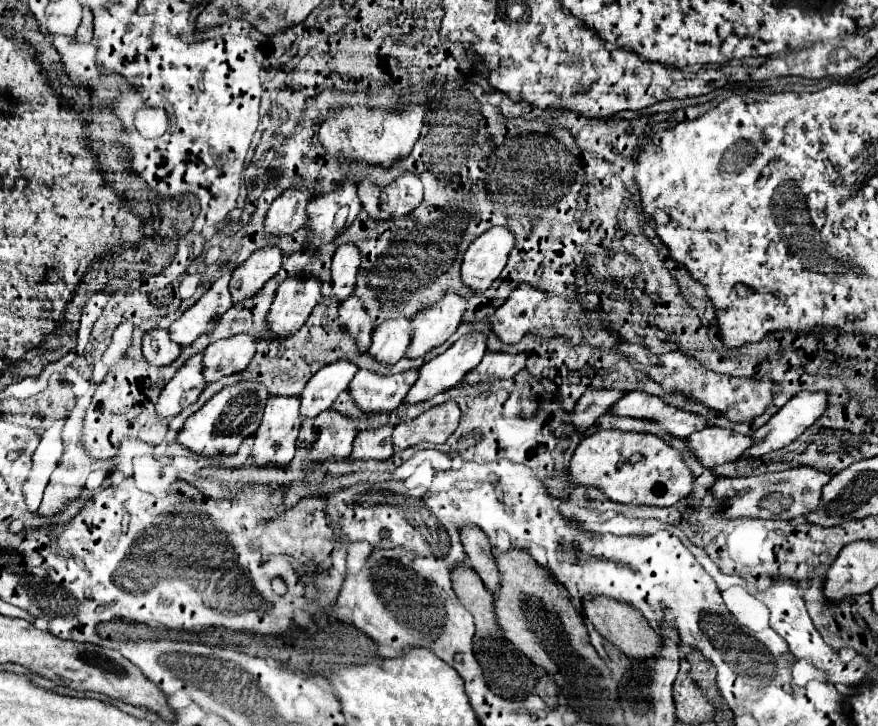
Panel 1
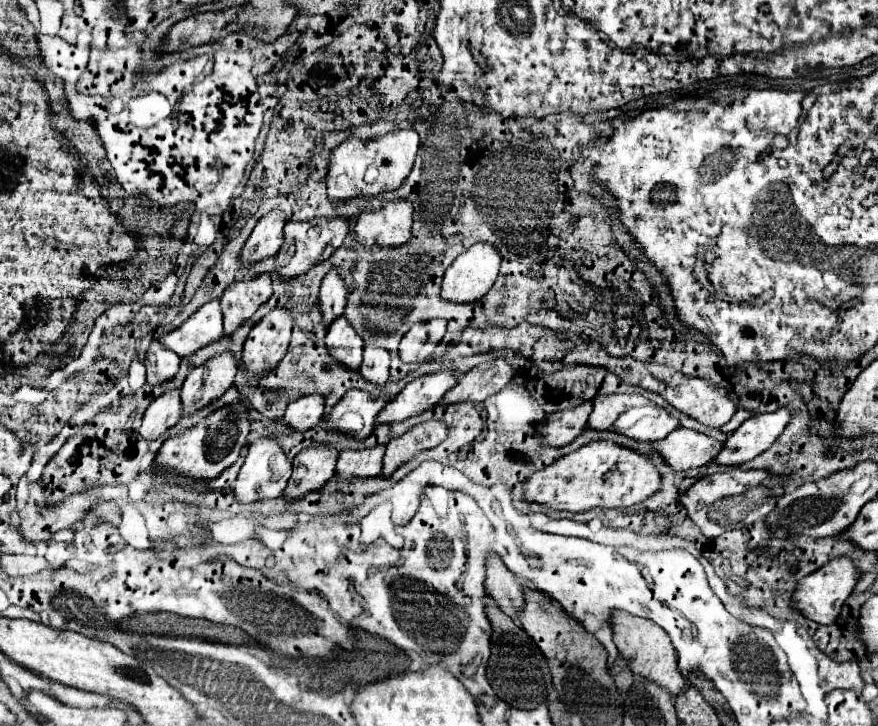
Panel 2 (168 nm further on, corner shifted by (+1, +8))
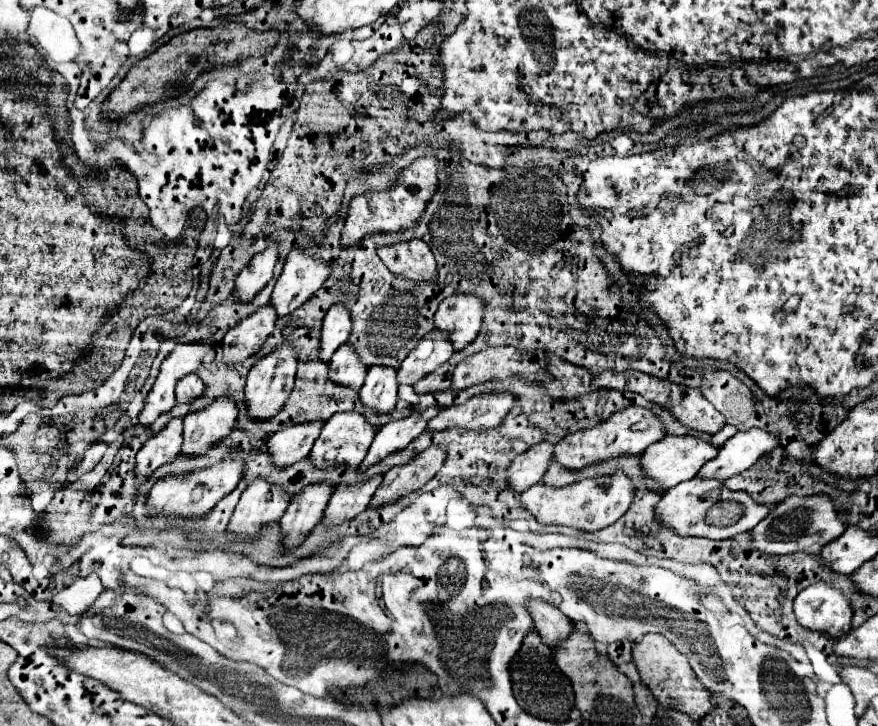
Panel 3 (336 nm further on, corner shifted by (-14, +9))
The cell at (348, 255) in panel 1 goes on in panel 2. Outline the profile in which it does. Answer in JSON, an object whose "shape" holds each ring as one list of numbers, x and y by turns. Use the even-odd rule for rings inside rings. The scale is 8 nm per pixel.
{"shape":[[333,266,327,276,321,282,321,294,319,294,319,304,323,312,323,320,329,326,331,320,341,316,345,312,349,290,345,286,345,280,339,274,339,268]]}

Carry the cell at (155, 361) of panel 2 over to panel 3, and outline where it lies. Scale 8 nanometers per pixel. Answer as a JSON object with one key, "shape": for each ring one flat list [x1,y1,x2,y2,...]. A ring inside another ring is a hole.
{"shape":[[196,373,186,375,184,379,180,379,180,383,176,387,176,401,178,403,192,403,194,399,202,397,204,391,206,391,204,383]]}

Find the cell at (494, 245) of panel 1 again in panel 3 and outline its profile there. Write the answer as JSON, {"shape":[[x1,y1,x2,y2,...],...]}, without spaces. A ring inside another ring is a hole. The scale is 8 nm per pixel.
{"shape":[[452,295,440,303,434,315,434,327,446,331,454,351,466,349,478,335,484,305,476,295]]}

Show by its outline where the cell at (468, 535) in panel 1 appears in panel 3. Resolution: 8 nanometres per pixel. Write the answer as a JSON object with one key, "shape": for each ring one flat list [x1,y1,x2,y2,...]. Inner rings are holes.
{"shape":[[530,599,528,601,528,611,534,617,534,625,536,625,538,635,542,637,542,641,548,647,560,645,574,631,572,621,560,609,548,605,546,601]]}

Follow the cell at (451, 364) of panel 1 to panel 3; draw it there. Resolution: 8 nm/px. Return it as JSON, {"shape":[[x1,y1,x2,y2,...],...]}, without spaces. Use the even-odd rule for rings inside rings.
{"shape":[[434,405,426,411,414,411,410,417,390,421,382,429,378,429,378,433,376,433,376,437,374,437,370,449,368,449,368,455,364,457,364,461,360,465,360,471,368,471,372,465,380,463,384,457,406,449,410,445,410,441,416,439,426,429,426,423,440,409,442,409,440,405]]}

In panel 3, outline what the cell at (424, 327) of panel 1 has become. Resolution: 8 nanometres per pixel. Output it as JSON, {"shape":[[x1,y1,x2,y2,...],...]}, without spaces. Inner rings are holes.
{"shape":[[430,331,398,367,398,385,414,385,422,377,444,365,452,357,452,353,454,351,452,343,448,343,448,335]]}

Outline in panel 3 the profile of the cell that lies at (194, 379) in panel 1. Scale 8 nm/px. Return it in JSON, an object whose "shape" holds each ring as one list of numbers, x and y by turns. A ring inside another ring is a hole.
{"shape":[[172,419,164,431,148,439,136,455,138,481,150,479,158,467,172,463,180,453,180,441,182,441,182,419]]}

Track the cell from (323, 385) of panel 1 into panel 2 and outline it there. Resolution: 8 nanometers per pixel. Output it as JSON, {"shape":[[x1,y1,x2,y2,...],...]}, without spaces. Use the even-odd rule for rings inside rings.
{"shape":[[307,394,301,400,293,400,285,410,285,422,295,430,309,430,317,426,323,416,325,398,321,394]]}

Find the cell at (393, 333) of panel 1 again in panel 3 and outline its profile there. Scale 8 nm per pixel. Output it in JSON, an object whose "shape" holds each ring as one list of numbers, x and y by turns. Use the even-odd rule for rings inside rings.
{"shape":[[372,367,368,369,366,381,360,389,362,405,370,407,374,413,390,413,398,399,396,371,390,367]]}

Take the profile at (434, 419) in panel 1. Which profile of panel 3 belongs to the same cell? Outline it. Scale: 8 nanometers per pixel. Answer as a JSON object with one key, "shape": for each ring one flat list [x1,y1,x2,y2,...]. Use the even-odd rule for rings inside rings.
{"shape":[[430,447,424,453,420,453,412,463,388,471,382,483,378,485,376,495,370,501,370,507,388,505,410,495,412,491,418,491,440,471,442,465,444,465,444,449]]}

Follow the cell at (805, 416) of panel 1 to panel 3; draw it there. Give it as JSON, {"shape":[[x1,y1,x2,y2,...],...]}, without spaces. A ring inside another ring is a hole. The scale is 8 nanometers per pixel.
{"shape":[[750,429,744,433,736,433,722,445,720,453,714,459,704,463,698,477,726,481,752,467,764,453,772,451,776,443,778,439,764,429]]}

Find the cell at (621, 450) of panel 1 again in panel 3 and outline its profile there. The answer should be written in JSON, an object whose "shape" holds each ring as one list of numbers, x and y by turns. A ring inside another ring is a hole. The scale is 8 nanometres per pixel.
{"shape":[[624,473,602,479,584,479,564,489,536,485,520,493,520,505,542,525,568,525,578,531,598,531,616,523,632,503,632,483]]}

